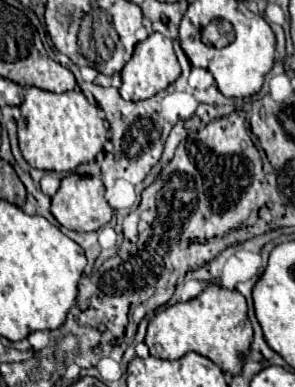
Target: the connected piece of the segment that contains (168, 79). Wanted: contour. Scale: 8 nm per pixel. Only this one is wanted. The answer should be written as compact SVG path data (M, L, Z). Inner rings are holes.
M154 32L146 40L136 44L132 58L122 68L120 96L124 100L132 100L132 102L140 102L140 100L152 98L160 90L166 90L178 76L180 76L180 64L176 60L174 50L172 50L172 42L168 38L164 38L162 34Z

